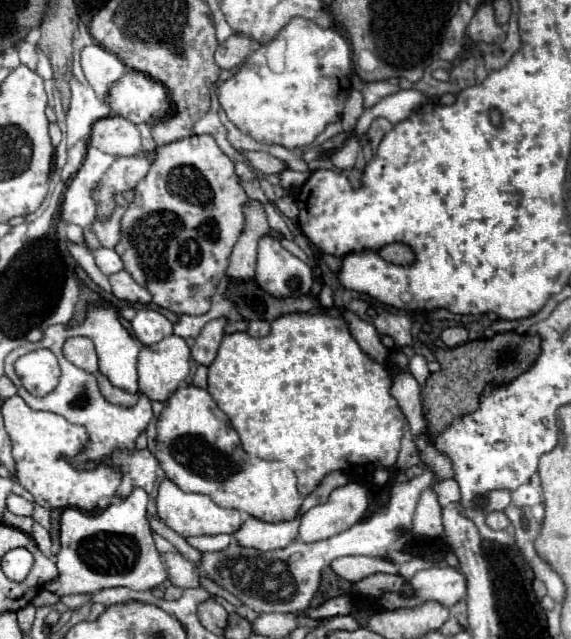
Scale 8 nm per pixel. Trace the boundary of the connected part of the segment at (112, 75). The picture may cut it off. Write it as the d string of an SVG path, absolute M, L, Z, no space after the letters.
M90 44L82 50L80 56L82 62L82 70L86 74L88 84L94 88L96 96L108 104L108 94L112 90L112 86L126 74L126 66L122 64L122 60L108 52L104 46L100 44Z

